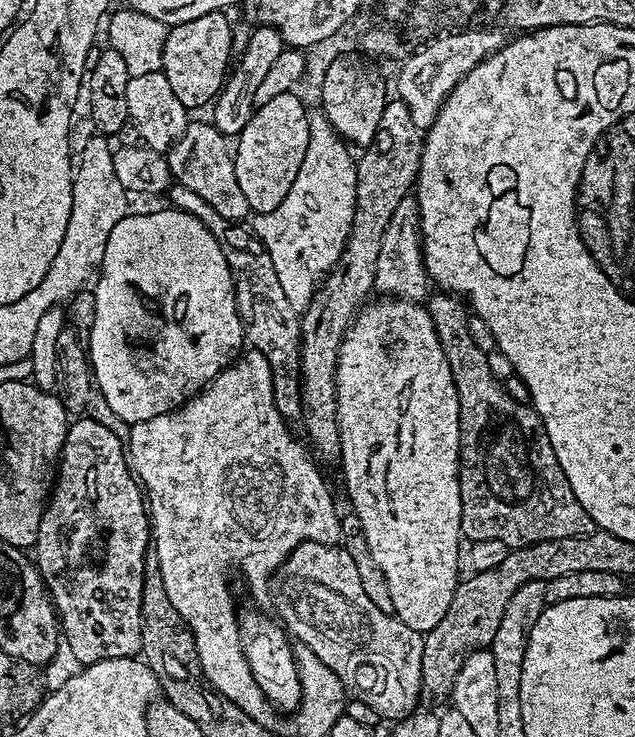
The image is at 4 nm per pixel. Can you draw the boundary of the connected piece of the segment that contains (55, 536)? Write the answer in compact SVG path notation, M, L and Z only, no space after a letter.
M91 418L73 419L64 439L64 449L60 452L52 495L38 526L34 563L56 606L62 636L83 666L110 658L136 656L140 652L140 607L146 579L144 555L147 552L149 555L150 513L145 493L130 467L125 441L114 434L114 430L106 430L102 422Z

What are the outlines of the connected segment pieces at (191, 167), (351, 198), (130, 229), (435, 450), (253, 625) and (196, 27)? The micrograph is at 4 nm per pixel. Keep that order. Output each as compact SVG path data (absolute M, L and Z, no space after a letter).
M189 123L182 138L178 138L178 142L172 145L167 157L175 183L194 190L194 194L199 194L204 201L210 202L210 206L214 206L214 210L218 210L222 218L237 222L249 219L250 209L246 197L242 194L242 189L238 187L238 174L234 174L236 157L233 145L229 137L223 136L216 129L215 124Z
M323 114L313 115L308 121L310 126L310 142L306 146L306 158L300 167L298 178L294 178L294 186L290 186L290 194L282 198L280 205L269 212L261 212L251 221L250 227L266 246L270 254L270 262L274 262L274 271L278 274L278 283L294 306L297 314L308 309L312 297L316 295L322 281L331 272L340 252L348 241L348 231L356 209L356 160L348 153L349 145L336 132L334 126Z
M165 206L161 212L144 212L141 216L129 214L110 230L110 242L106 242L104 262L98 269L98 279L95 281L96 309L94 310L94 326L86 333L87 353L91 359L91 373L99 395L128 425L142 422L146 418L154 418L158 414L171 412L173 408L182 407L192 399L197 392L204 391L218 373L224 371L241 355L245 347L244 324L240 313L236 311L236 289L232 282L232 269L229 268L220 243L210 234L210 230L201 220L178 209Z
M376 298L378 300L365 303L357 317L349 326L340 347L340 357L336 367L336 397L338 398L338 414L336 421L340 424L340 463L344 468L344 484L348 487L348 500L352 503L351 511L358 518L364 531L366 542L370 542L370 554L374 554L374 562L382 566L382 574L386 574L386 586L390 586L390 599L394 602L394 614L410 630L426 634L442 622L442 614L450 607L450 598L454 598L454 590L461 579L460 556L462 560L462 494L460 493L460 402L458 390L454 382L454 374L450 372L450 362L446 362L446 354L442 350L442 342L438 340L438 330L430 318L427 307L423 303L395 298Z
M248 612L245 616L243 613L239 617L240 643L244 646L244 657L264 697L277 709L295 710L300 707L300 675L296 669L296 653L293 645L288 645L289 633L273 620L260 612Z
M224 12L202 14L194 22L182 22L171 25L168 29L164 47L164 67L162 69L166 82L177 96L178 102L189 110L195 110L205 104L211 105L220 95L224 81L230 72L228 59L234 56L232 50L233 21L227 20Z

